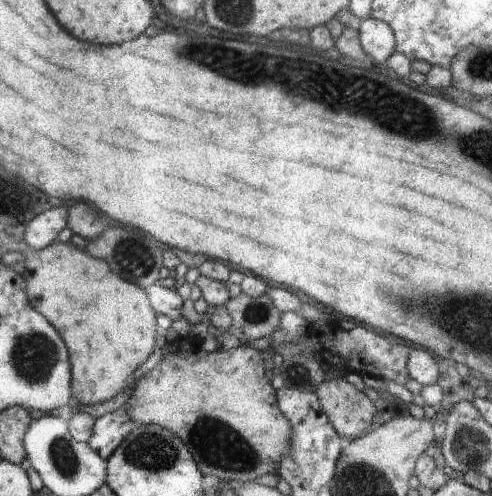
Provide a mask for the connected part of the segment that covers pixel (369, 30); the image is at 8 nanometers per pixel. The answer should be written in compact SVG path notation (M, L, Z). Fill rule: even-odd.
M369 17L362 20L357 32L364 53L368 54L375 64L386 65L388 58L396 50L392 28L380 20Z

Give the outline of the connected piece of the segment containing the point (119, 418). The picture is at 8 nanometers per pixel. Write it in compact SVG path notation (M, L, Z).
M122 407L118 408L95 420L92 435L87 444L94 448L103 459L108 460L120 442L136 428L136 425L137 423L129 418Z

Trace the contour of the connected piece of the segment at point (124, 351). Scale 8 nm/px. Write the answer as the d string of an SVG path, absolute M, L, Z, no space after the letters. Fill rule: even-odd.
M56 240L48 248L38 250L24 259L27 268L25 277L29 287L31 306L44 318L56 322L56 330L64 334L68 350L72 350L71 386L74 396L82 405L97 405L107 402L122 390L132 372L148 360L154 350L156 316L148 304L148 296L140 286L134 286L114 274L104 260L92 258L78 250L70 241Z

